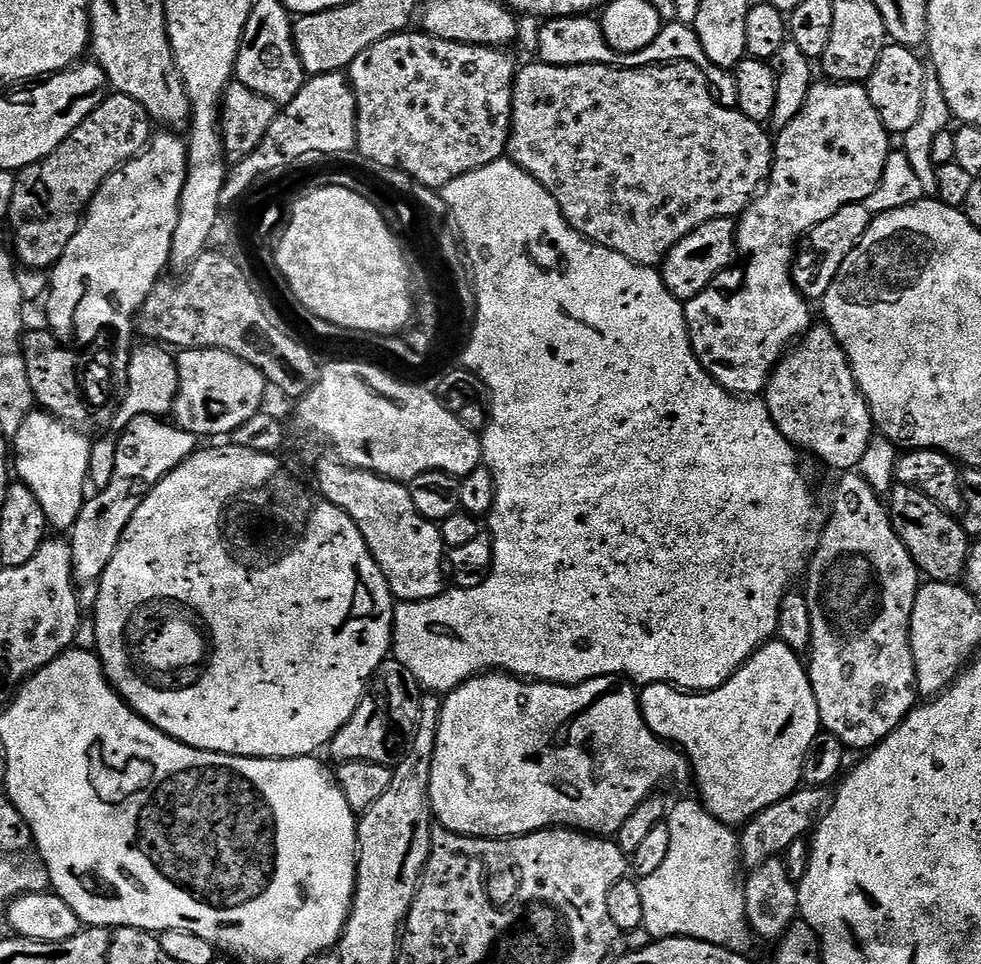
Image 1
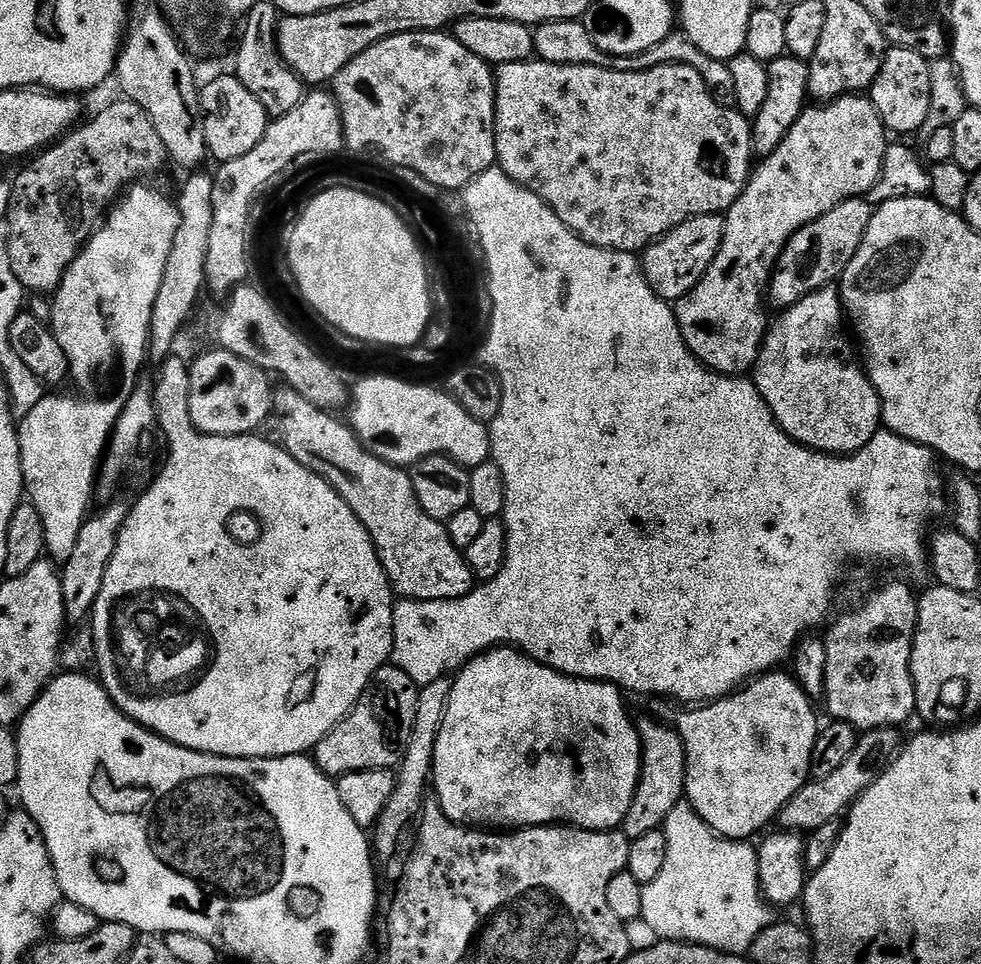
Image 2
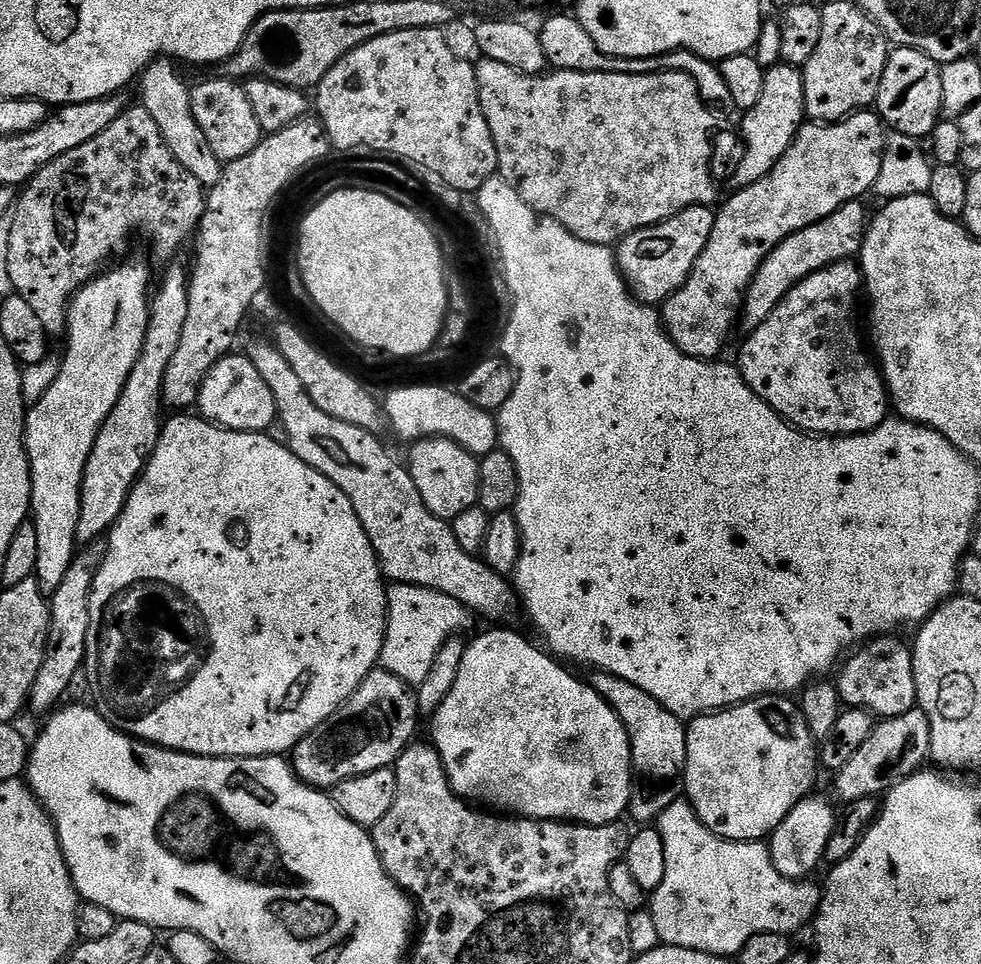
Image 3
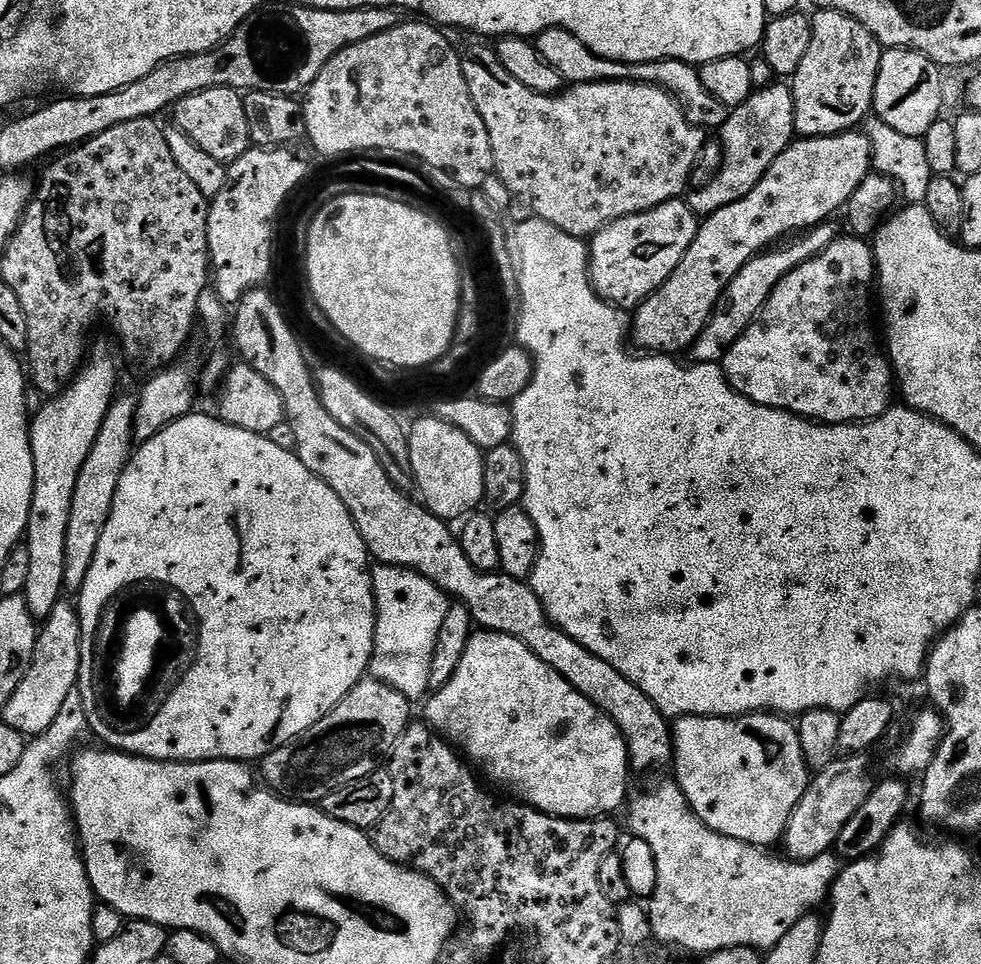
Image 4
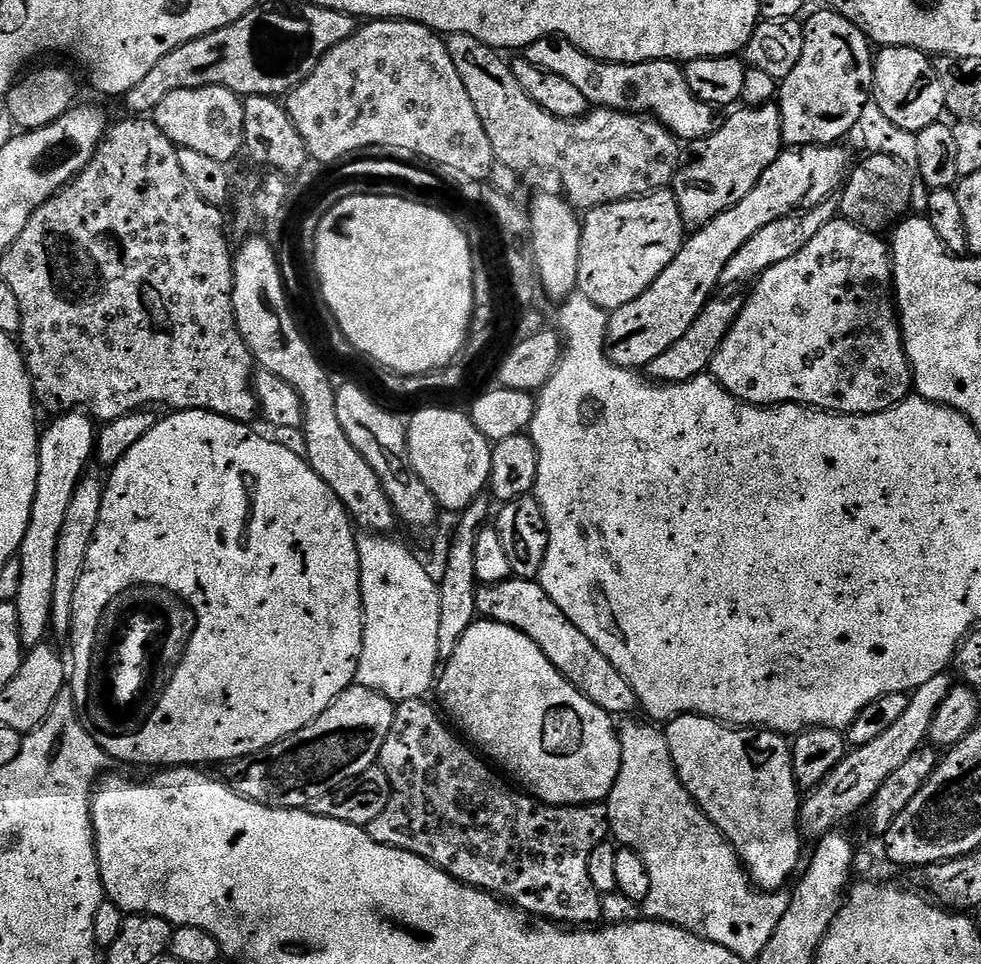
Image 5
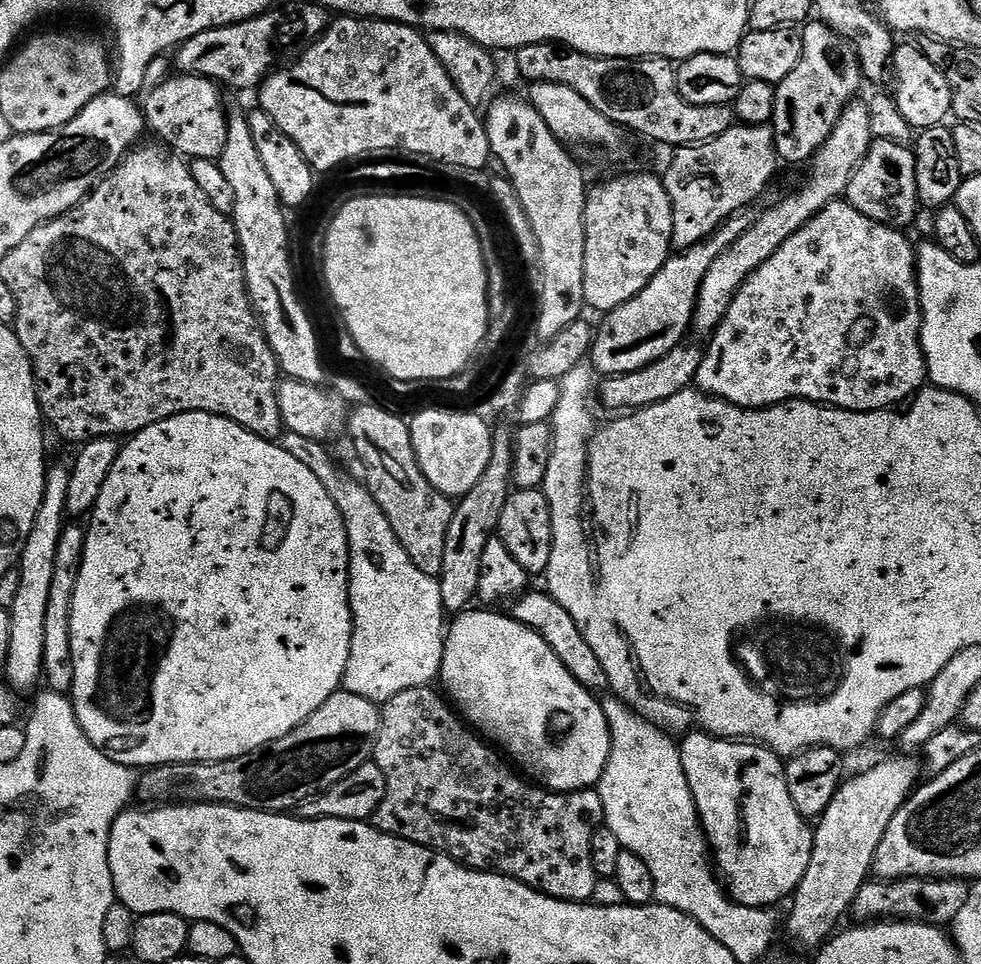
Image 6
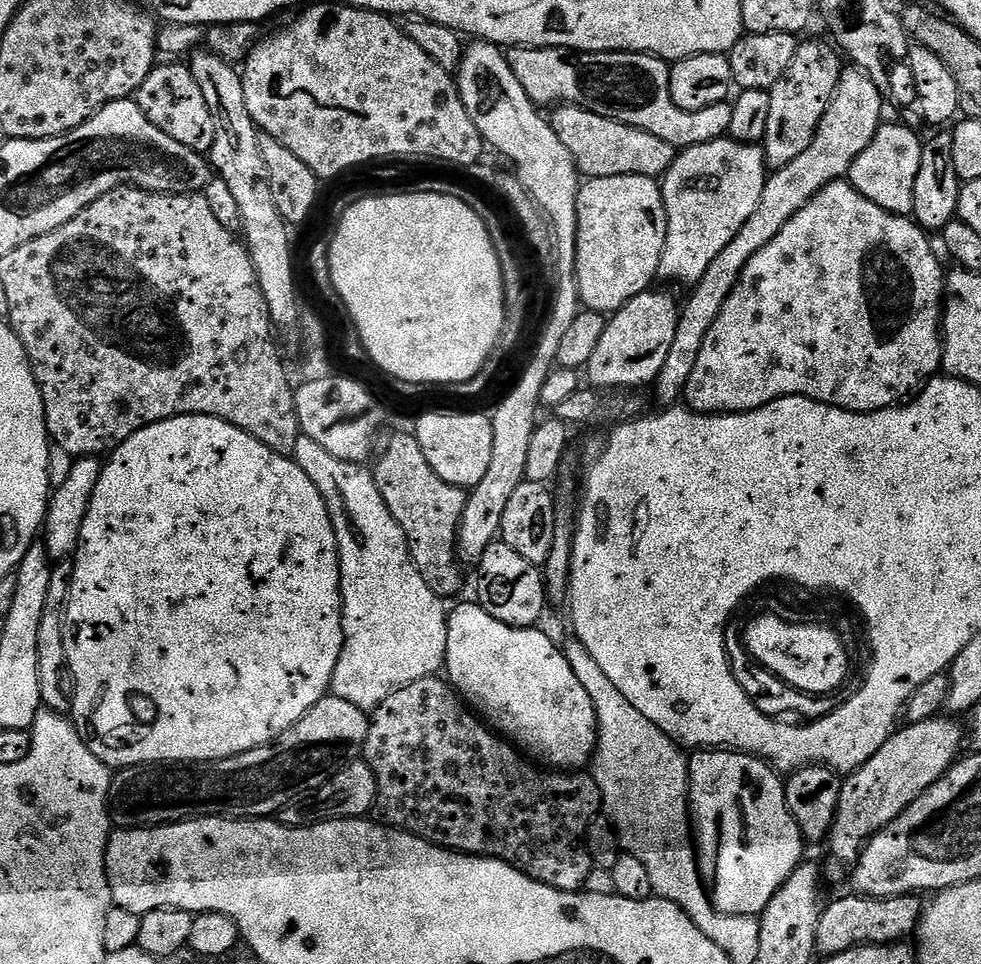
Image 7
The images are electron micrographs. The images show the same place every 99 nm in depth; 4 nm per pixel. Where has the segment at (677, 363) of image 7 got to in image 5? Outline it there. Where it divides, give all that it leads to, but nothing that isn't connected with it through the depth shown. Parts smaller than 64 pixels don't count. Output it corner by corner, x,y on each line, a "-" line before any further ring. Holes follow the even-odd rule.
824,198
819,202
821,204
814,205
809,212
801,211
778,222
770,222
770,226
762,226
762,230
758,230
758,234
754,234
754,238
750,238
750,242
745,242
742,250
738,250
738,254
734,254
734,258
726,262
726,270
722,270
720,284
726,286
746,283
747,285
755,281
756,277
762,275
770,266
778,266
778,262
786,262
786,258
794,258
794,254
798,254
798,250
802,250
802,246
806,246
806,242
810,242
810,238
814,238
814,234
818,234
822,226
837,219
840,211
839,199

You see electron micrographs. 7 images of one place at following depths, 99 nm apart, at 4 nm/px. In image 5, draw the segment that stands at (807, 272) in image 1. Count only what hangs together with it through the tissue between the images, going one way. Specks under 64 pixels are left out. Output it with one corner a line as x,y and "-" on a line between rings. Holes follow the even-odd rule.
720,294
713,295
698,318
694,318
694,326
690,326
690,330
686,330
686,334
670,346
670,350
658,354
658,358
648,364
647,379
657,384
685,384
687,380
705,375
711,369
714,354
718,354
726,334
730,334
730,326
734,326
743,305
741,297
728,296
723,300

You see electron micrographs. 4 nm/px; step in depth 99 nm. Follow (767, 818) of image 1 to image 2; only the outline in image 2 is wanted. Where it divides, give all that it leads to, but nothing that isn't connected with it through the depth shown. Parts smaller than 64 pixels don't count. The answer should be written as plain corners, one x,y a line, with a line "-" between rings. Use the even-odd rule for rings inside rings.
875,728
863,733
857,739
854,751
848,755
846,762
842,762
842,766
838,766
838,770
833,770
826,778
809,779
808,783
802,786
802,790
798,790
798,794
794,794
794,798
786,802
778,817
779,827
785,832
807,834
826,826
826,822
840,820
856,803
856,799
899,756
902,747
900,734
900,728

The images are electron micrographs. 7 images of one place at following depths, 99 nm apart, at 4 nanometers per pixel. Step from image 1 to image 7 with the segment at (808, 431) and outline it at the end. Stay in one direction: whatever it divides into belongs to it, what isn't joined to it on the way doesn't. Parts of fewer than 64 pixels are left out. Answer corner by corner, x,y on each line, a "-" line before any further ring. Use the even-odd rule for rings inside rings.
841,178
827,184
818,195
810,198
810,202
806,202
806,206
802,206
802,210
798,210
798,214
794,214
794,218
790,218
790,222
786,222
786,226
782,226
782,230
769,244
762,246
762,250
758,250
758,254
754,254
754,258
750,258
750,262
746,262
746,270
742,270
742,274
738,278
738,282
734,286
730,298
726,298
726,306
722,306
722,314
718,314
718,318
714,318
714,326
710,326
710,334
706,334
706,342
702,342
702,350
698,354
698,362
694,366
694,374
690,374
690,382
684,387
683,399
686,401
687,407
691,408
694,412
707,412
709,414
753,412
770,402
774,402
778,398
805,396
811,400
817,400
835,408
845,408
847,412
877,412
883,408
890,408
907,401
917,389
927,384
933,376
941,371
944,362
942,305
944,303
944,289
946,287
946,268
942,261
930,252
929,237
929,233
921,228
915,219
907,216
899,216
898,214
890,214
886,210
882,210
882,206
870,202
870,198
866,198
853,184
849,184
847,179

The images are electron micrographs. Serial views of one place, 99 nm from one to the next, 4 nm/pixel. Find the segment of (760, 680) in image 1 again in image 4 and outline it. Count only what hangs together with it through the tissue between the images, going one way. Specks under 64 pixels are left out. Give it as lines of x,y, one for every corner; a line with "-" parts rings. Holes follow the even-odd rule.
750,712
746,716
682,716
679,717
672,724
672,755
674,757
674,769
676,768
676,773
674,773
674,779
677,784
679,784
680,788
686,794
686,798
688,799
688,805
692,807
694,810
694,814
698,814
698,818
700,821
706,826
710,826
710,830
714,830
718,834
722,834
723,836
729,836
730,838
734,838
738,842
746,842
747,844
753,844
754,846
758,846
759,848
768,850
773,846
771,844
779,845
784,838
784,831
788,828
788,823
790,822
790,818
794,814
794,810
798,806
798,802
802,798
802,794
804,791
808,789
808,785
810,783
810,769
808,767
808,763
806,762
806,758
802,754
802,742
798,742
798,730
796,729
796,724
793,723
789,717
783,714
777,714
775,712

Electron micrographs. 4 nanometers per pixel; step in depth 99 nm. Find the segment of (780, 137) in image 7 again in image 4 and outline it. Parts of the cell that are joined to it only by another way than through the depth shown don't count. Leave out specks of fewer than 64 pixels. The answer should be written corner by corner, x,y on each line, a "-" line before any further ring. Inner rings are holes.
832,8
817,11
811,17
810,47
802,66
790,78
794,94
796,136
836,136
863,125
873,111
872,99
878,78
882,45
854,17

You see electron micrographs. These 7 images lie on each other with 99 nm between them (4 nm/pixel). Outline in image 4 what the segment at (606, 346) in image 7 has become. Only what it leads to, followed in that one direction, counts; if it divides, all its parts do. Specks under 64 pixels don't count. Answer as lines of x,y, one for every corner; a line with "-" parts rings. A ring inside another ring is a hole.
853,130
839,132
836,136
793,139
788,148
782,150
778,158
774,158
770,170
766,170
758,186
754,186
754,190
750,190
746,198
738,198
738,202
730,202
730,206
722,206
722,210
703,217
694,242
690,242
690,250
686,250
682,262
678,262
674,274
670,274
670,278
657,292
643,300
635,309
636,317
631,317
630,336
634,344
636,340
637,346
640,347
637,349
648,354
687,353
692,343
702,334
706,322
712,317
722,290
728,285
730,278
734,278
734,274
738,274
738,270
746,266
746,262
750,262
769,246
791,237
797,230
814,228
817,224
823,224
832,218
839,208
841,211
847,205
854,190
862,186
862,182
873,168
871,144
863,131

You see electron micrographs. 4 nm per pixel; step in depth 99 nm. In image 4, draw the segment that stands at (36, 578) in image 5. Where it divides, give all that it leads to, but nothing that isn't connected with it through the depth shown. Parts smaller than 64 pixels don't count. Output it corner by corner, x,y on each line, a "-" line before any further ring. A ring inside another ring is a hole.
100,344
93,352
91,349
90,358
85,359
71,384
60,395
44,402
40,413
37,416
35,413
31,417
34,494
26,533
26,547
30,550
30,575
26,578
22,595
30,614
35,616
37,621
43,622
50,614
50,610
54,610
56,603
62,599
66,566
66,522
70,522
70,502
74,502
74,486
78,483
78,470
82,470
82,462
86,462
86,454
90,454
90,446
94,446
94,438
98,438
98,430
102,430
102,422
117,392
116,360
112,357
111,350
106,345

